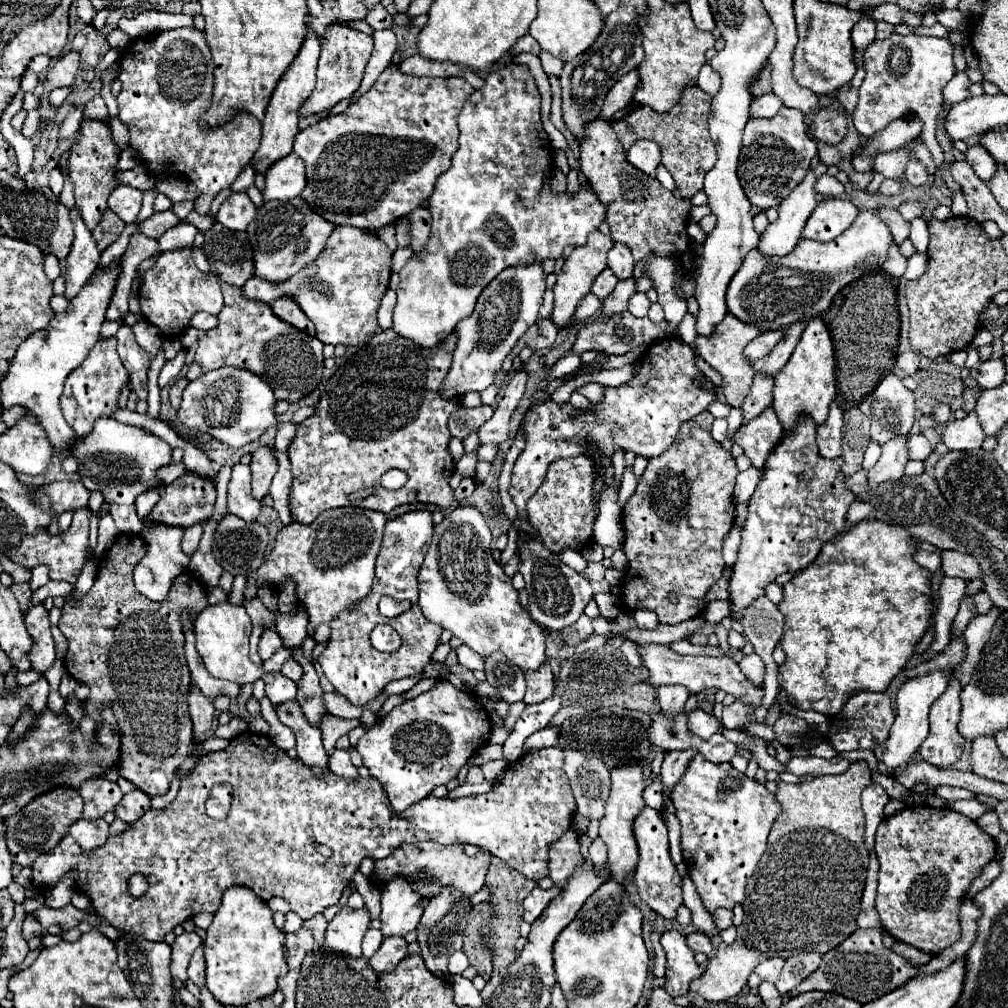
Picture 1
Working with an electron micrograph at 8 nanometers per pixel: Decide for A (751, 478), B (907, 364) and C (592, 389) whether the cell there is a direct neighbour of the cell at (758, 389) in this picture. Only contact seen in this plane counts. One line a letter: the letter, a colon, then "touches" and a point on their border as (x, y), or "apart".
A: apart
B: apart
C: apart

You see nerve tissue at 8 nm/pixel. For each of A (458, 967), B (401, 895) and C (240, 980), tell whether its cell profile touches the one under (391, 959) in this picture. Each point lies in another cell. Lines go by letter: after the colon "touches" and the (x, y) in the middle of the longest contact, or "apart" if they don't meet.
A: apart
B: touches (393, 936)
C: apart

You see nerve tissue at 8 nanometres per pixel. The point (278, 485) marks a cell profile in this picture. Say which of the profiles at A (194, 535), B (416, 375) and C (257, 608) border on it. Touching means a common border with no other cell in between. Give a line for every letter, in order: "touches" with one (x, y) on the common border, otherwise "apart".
A: apart
B: touches (291, 485)
C: apart

